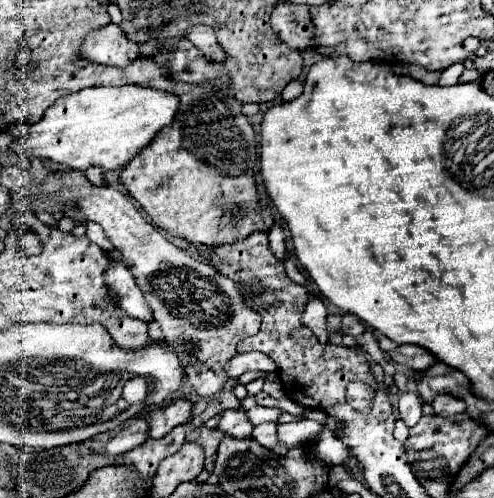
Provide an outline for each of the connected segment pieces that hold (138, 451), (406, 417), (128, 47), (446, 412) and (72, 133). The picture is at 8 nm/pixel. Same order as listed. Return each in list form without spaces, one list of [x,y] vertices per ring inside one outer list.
[[[185,422],[177,428],[173,428],[165,438],[159,438],[159,440],[149,438],[145,444],[141,444],[141,446],[133,448],[131,452],[127,452],[125,458],[123,458],[123,464],[129,464],[129,466],[133,464],[139,470],[139,474],[145,480],[151,482],[151,478],[157,472],[159,462],[165,456],[171,456],[181,448],[181,444],[185,442],[187,430],[191,430],[191,428],[193,428],[193,422]]]
[[[405,392],[401,394],[399,398],[399,418],[407,424],[407,428],[413,428],[419,418],[423,416],[423,410],[421,410],[421,400],[415,392]]]
[[[111,22],[85,36],[79,46],[79,58],[103,66],[125,68],[139,56],[139,46],[139,42],[129,40],[129,36],[121,30],[119,24]]]
[[[439,394],[433,402],[431,402],[431,408],[437,416],[443,416],[443,418],[449,418],[449,416],[457,416],[457,414],[463,414],[465,412],[465,402],[461,398],[455,398],[451,394]]]
[[[137,84],[83,88],[75,94],[59,98],[37,124],[31,124],[29,132],[19,142],[11,144],[11,148],[21,158],[25,156],[49,158],[67,168],[79,168],[79,170],[87,170],[89,166],[101,166],[105,172],[109,172],[109,170],[123,168],[133,160],[133,156],[137,156],[143,148],[147,148],[155,138],[155,134],[173,122],[177,108],[179,108],[179,98],[173,96],[171,92],[163,92],[157,88],[143,88]]]

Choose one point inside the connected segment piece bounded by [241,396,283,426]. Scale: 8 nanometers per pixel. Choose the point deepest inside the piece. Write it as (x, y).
(257, 414)

